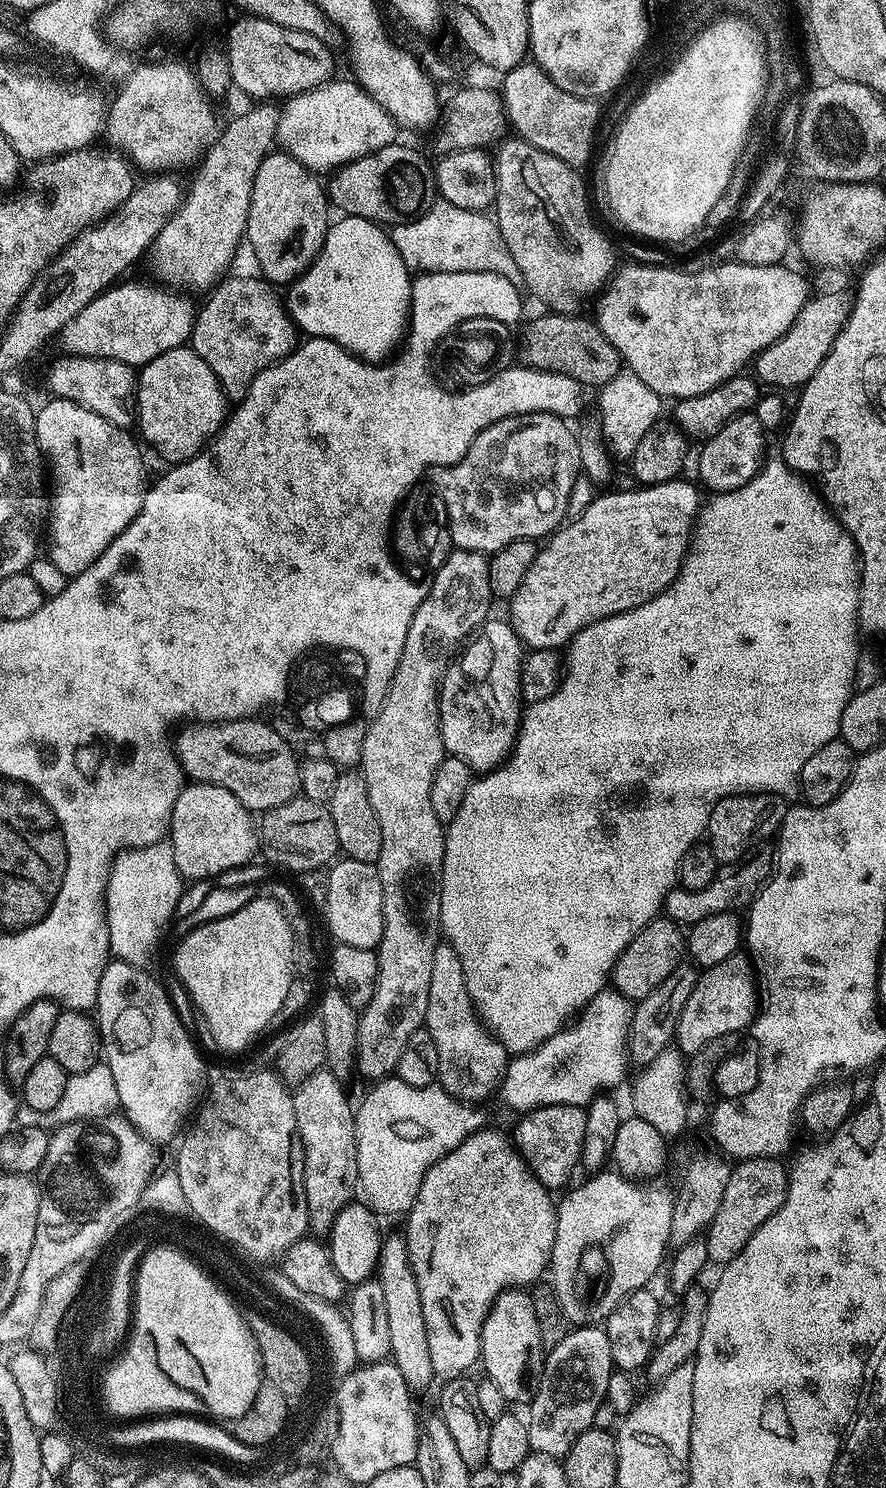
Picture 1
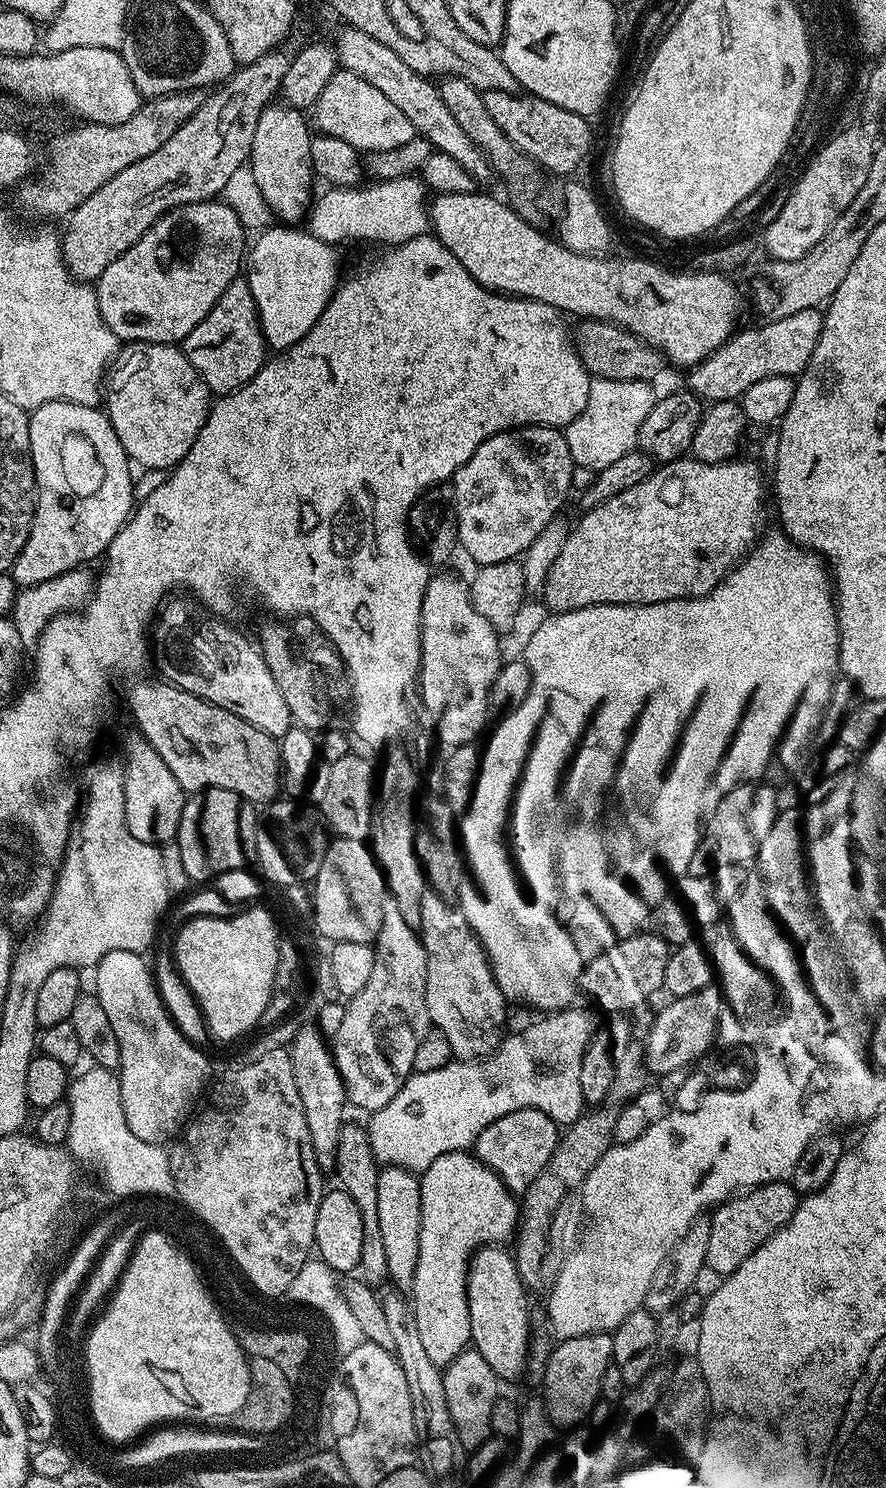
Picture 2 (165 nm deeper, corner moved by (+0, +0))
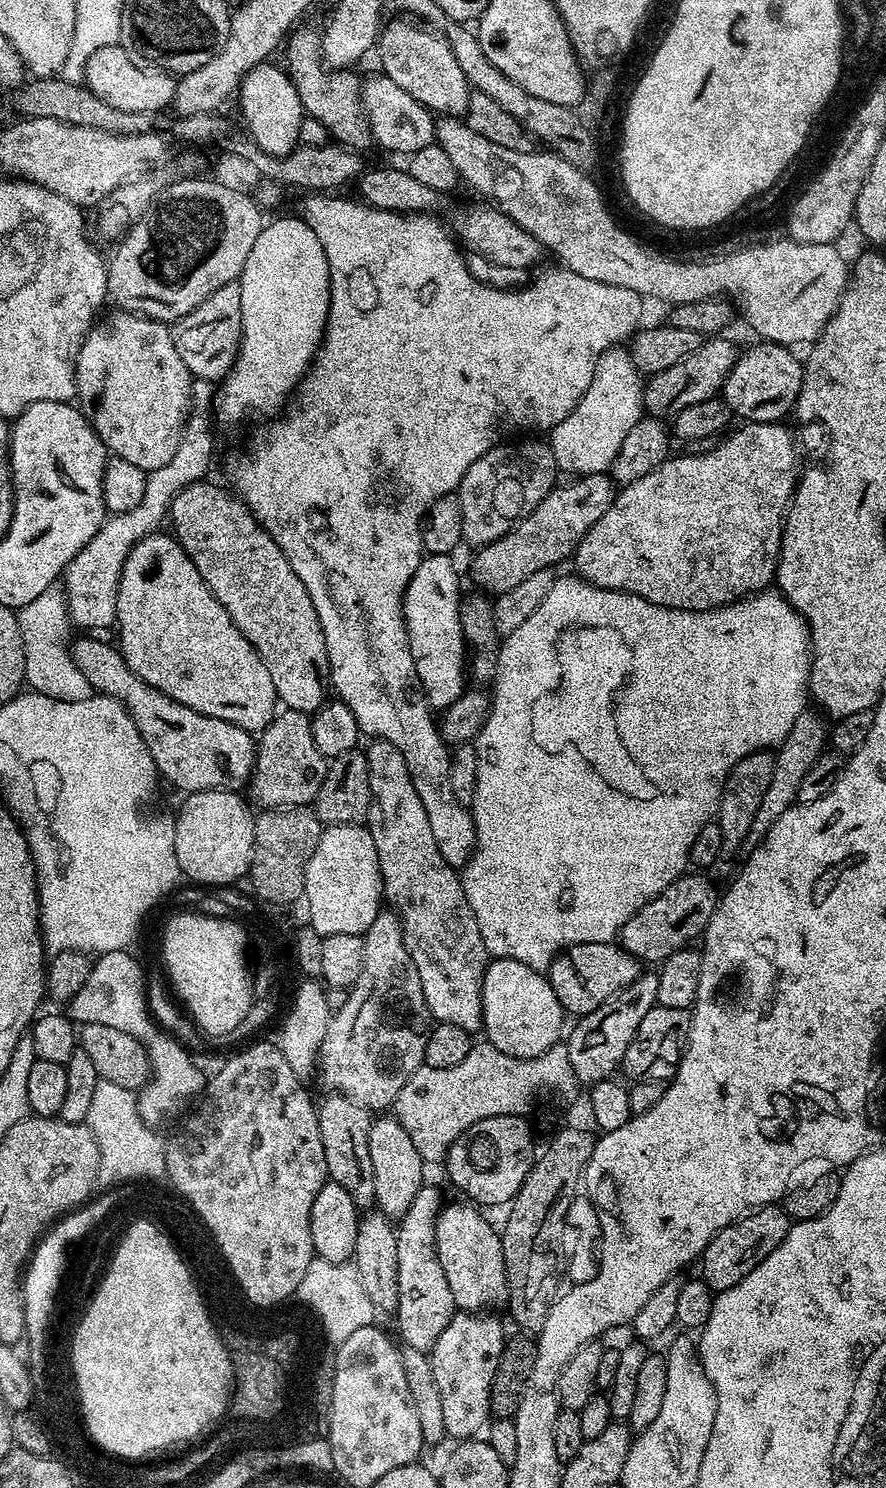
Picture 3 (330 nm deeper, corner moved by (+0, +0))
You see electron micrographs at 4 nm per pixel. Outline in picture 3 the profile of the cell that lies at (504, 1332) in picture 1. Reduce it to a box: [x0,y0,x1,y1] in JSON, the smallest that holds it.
[436,1203,508,1313]

